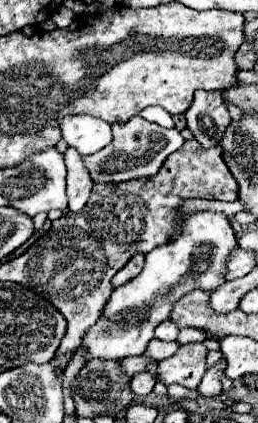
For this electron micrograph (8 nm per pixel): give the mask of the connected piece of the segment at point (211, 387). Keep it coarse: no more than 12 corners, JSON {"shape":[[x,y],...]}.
{"shape":[[221,371],[205,373],[201,395],[209,399],[221,395]]}

